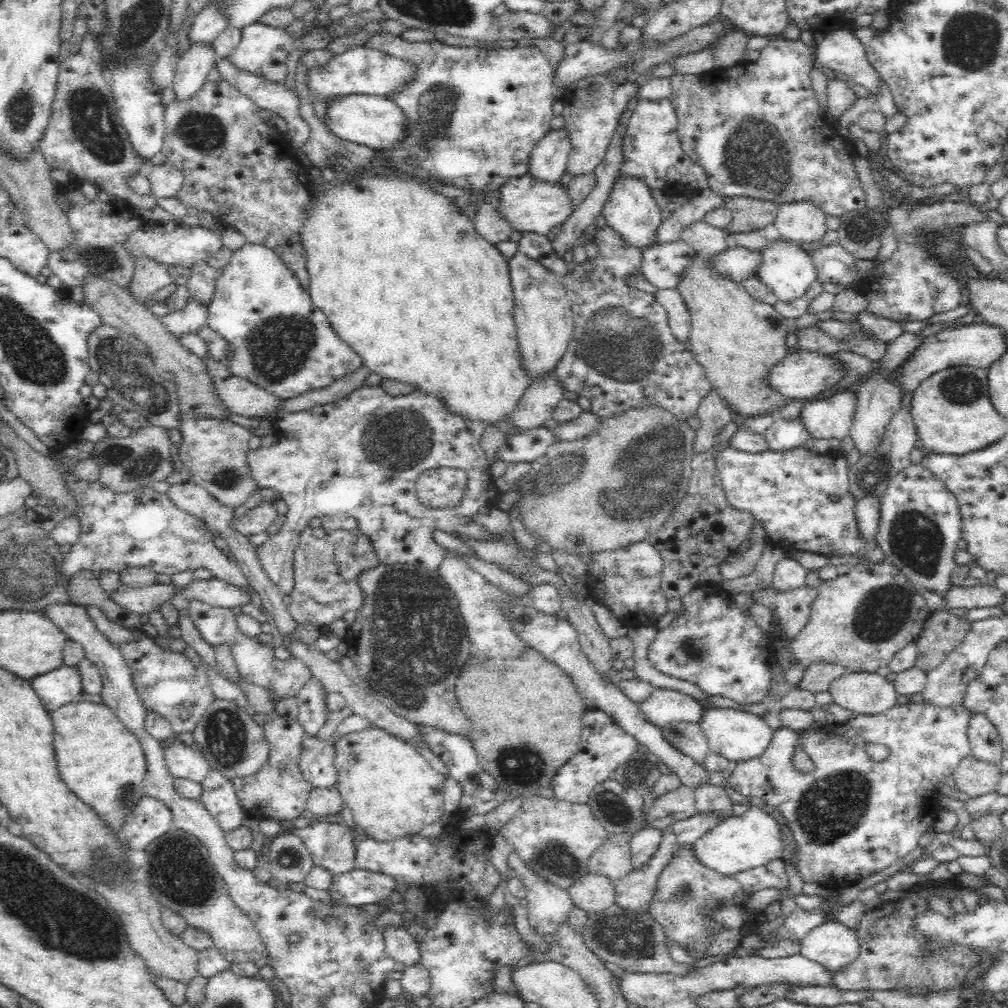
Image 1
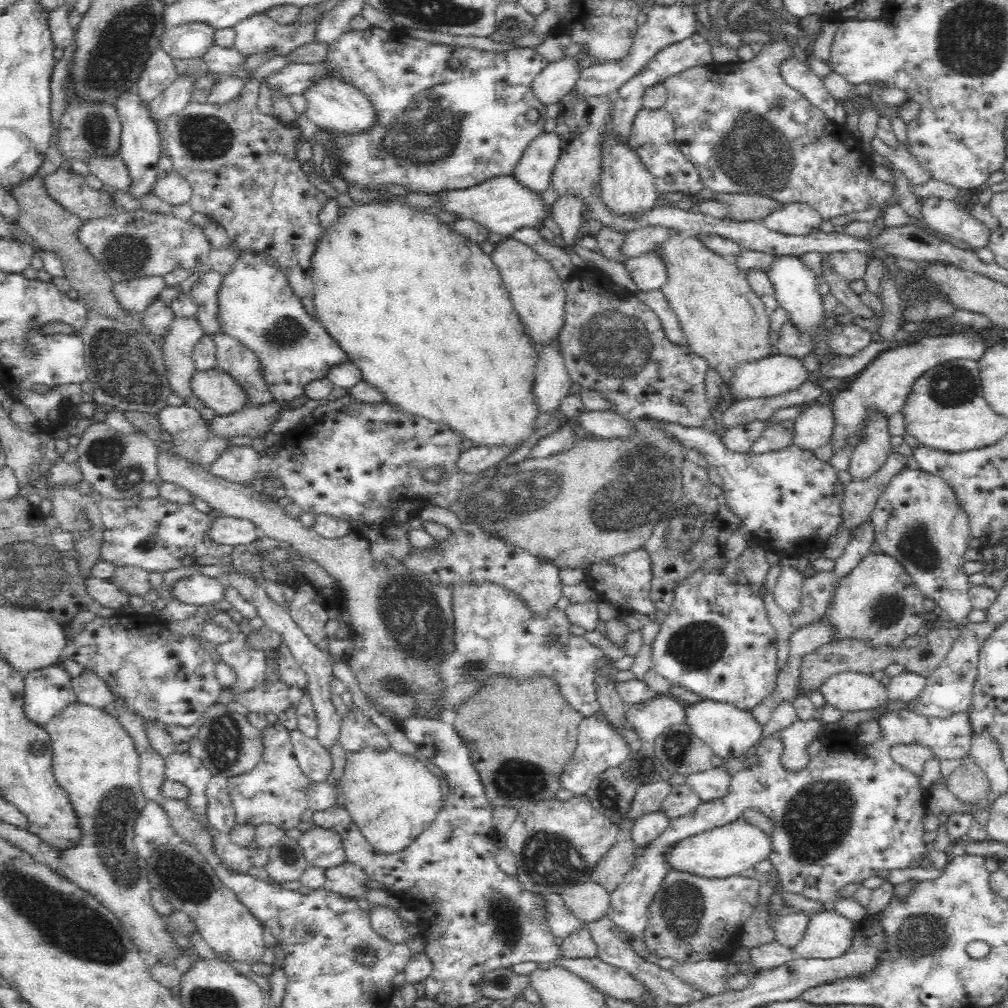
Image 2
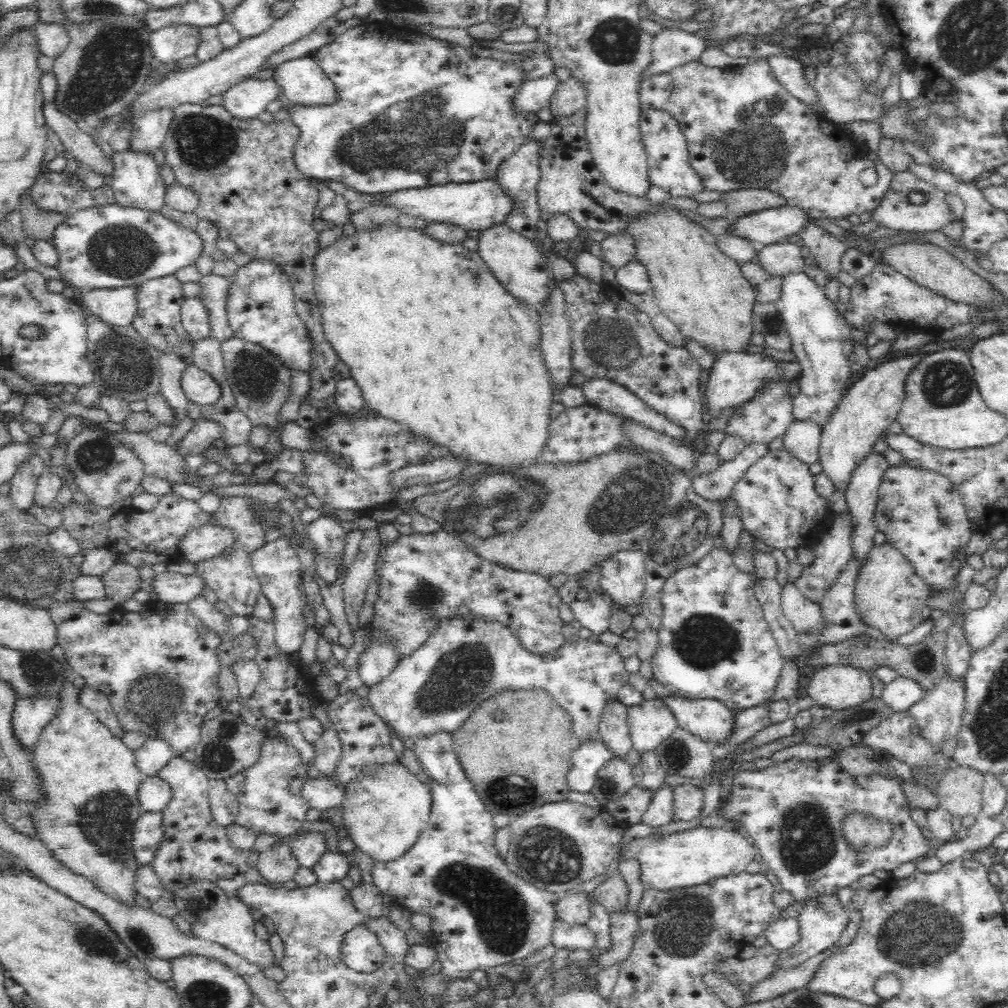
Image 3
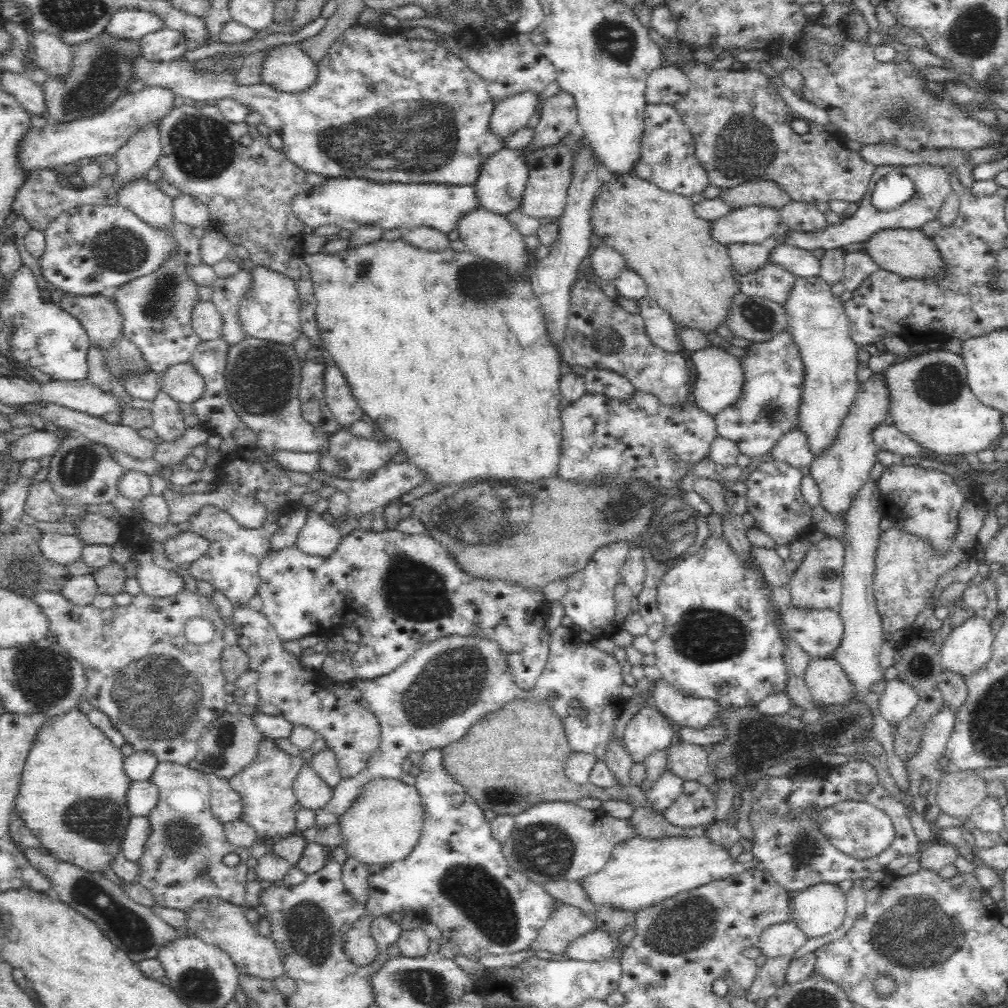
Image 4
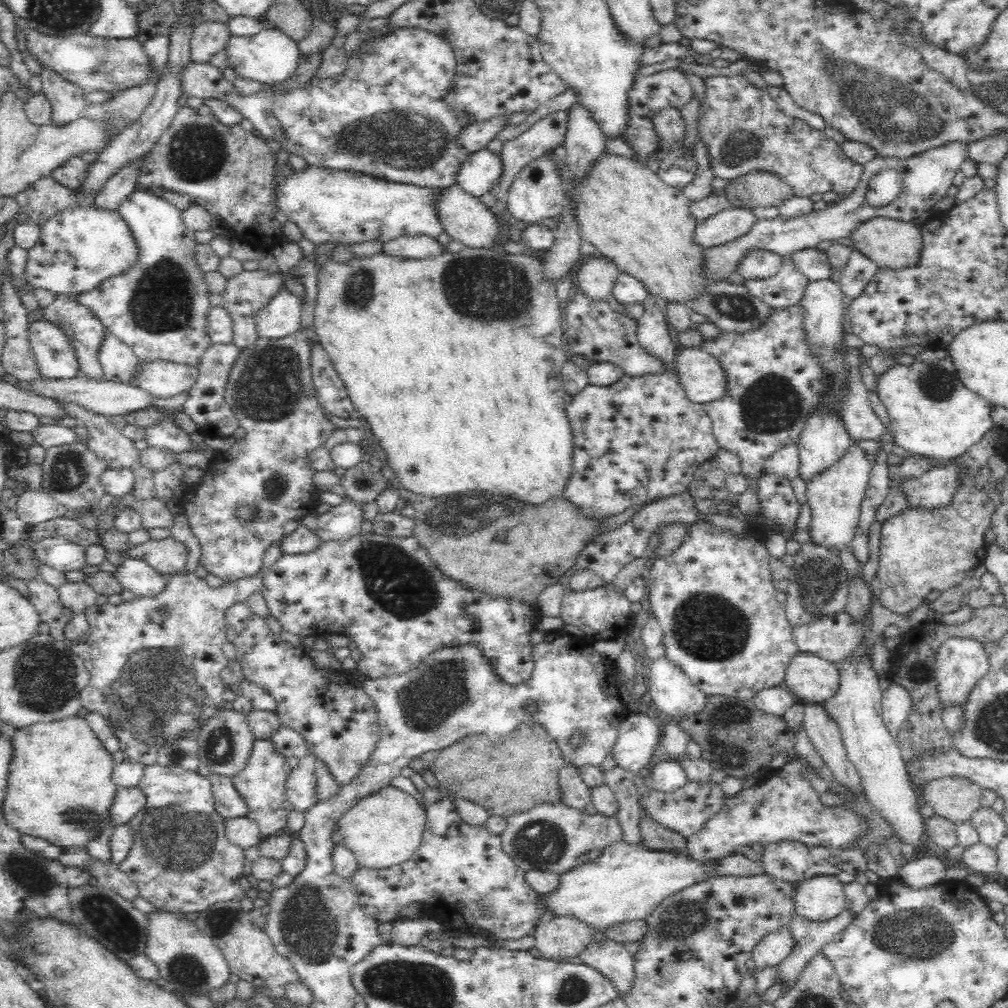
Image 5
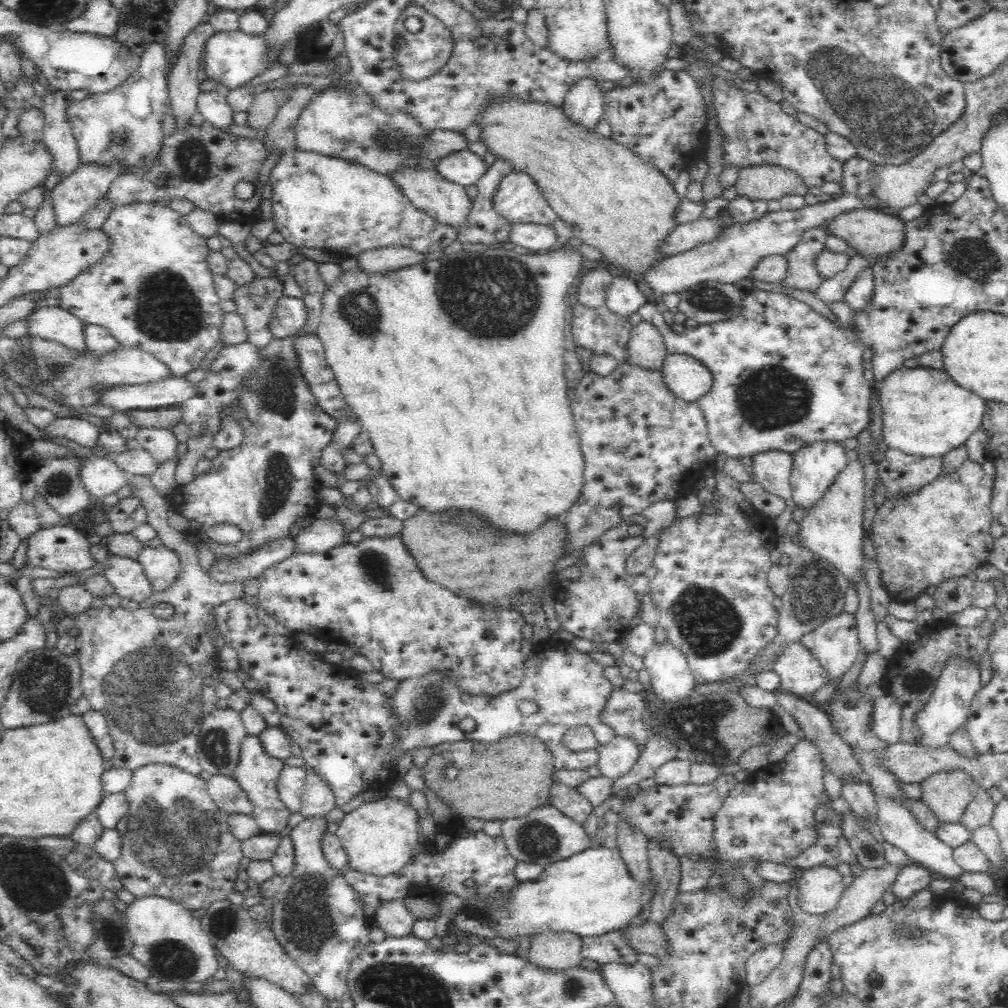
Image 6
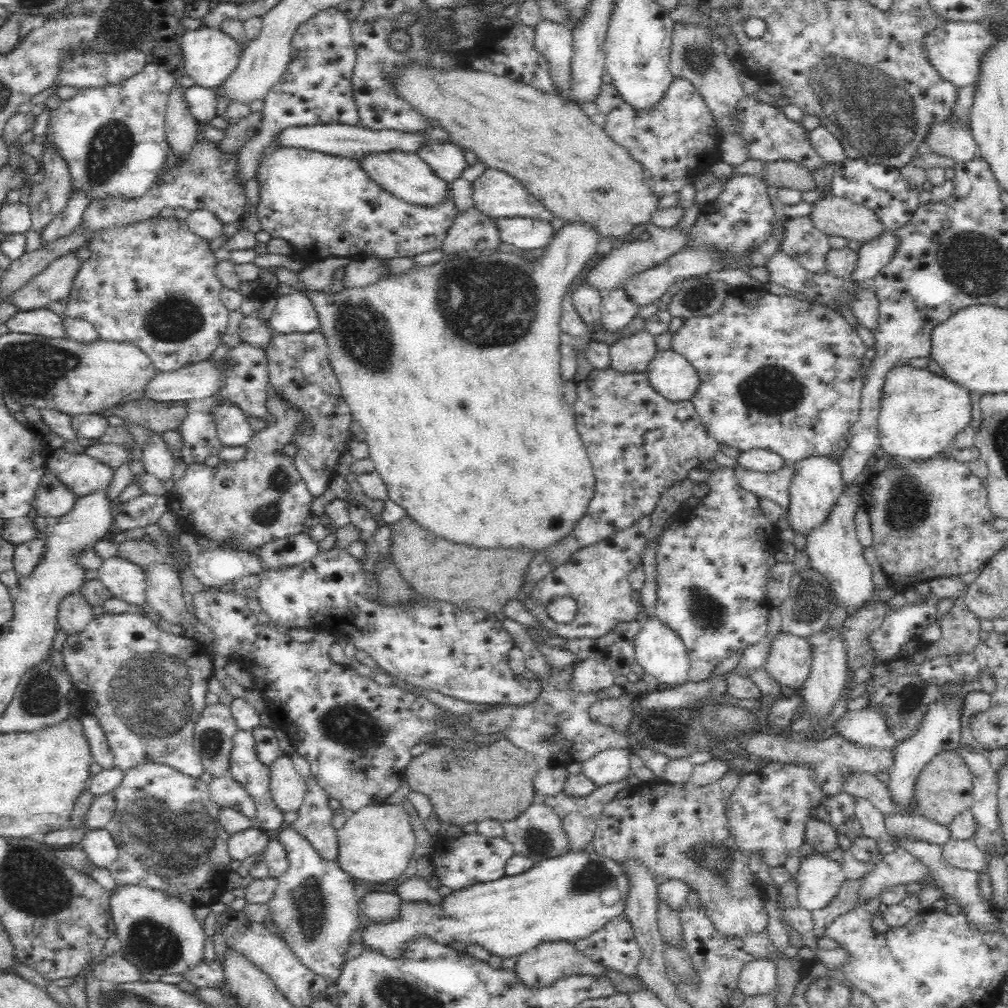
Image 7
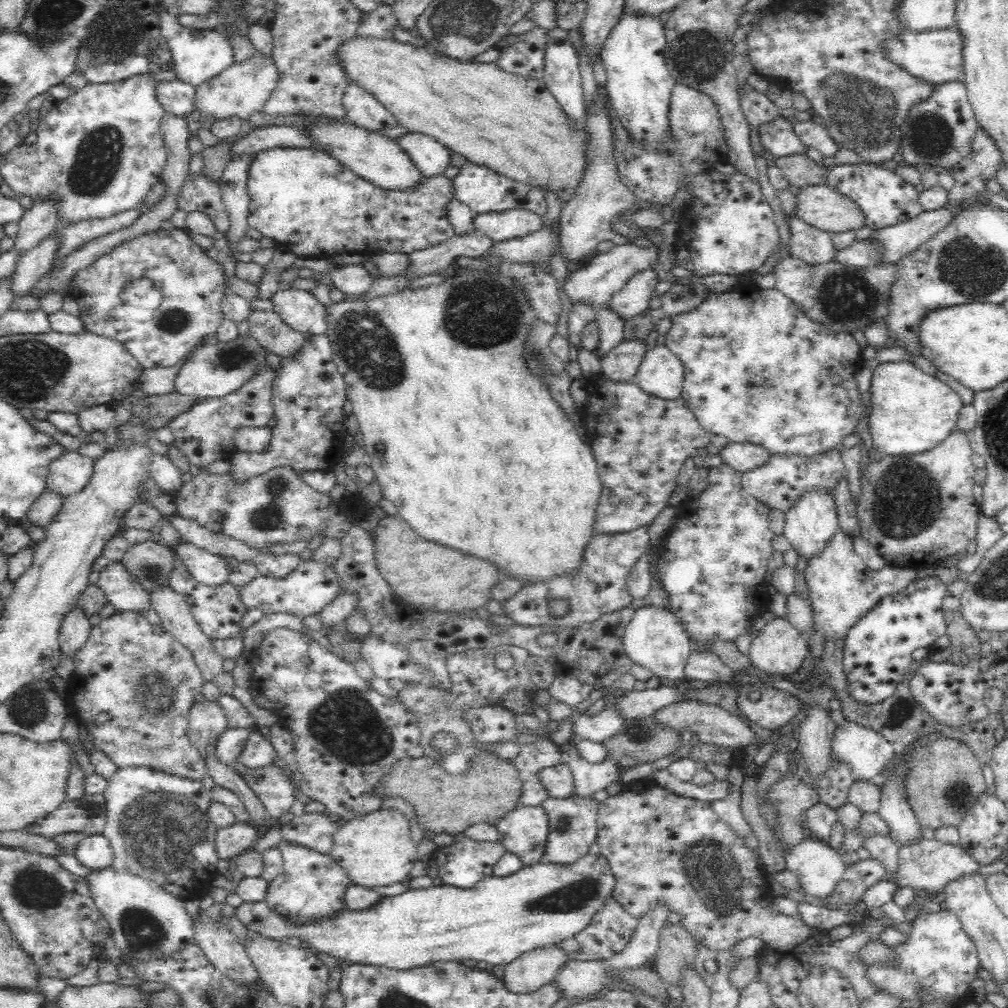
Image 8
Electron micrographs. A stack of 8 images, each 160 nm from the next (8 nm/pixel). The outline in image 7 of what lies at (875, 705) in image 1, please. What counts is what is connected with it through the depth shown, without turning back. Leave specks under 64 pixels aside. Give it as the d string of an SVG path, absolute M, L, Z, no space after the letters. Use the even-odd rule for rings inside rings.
M779 632L772 646L765 671L787 691L800 693L812 666L812 649L807 638Z

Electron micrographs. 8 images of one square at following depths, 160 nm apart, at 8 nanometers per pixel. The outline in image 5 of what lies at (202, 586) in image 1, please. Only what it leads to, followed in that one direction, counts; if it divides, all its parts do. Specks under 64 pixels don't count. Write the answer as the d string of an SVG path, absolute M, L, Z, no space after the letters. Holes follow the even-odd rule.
M124 558L115 572L124 590L134 595L153 597L166 588L169 577L150 566L146 559Z

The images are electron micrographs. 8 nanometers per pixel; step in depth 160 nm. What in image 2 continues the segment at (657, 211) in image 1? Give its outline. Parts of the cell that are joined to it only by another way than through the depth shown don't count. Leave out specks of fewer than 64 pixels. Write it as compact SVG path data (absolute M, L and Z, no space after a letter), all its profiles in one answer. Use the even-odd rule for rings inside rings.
M609 128L606 129L606 136L604 136L604 144L602 144L602 166L601 175L599 176L601 186L600 197L602 204L607 208L607 210L609 210L609 212L611 212L611 214L615 214L615 216L625 216L625 218L633 218L633 220L640 220L640 216L644 216L646 212L650 212L652 208L656 208L657 206L656 200L658 200L659 193L656 190L654 177L650 174L650 172L648 172L648 169L642 164L642 161L639 160L639 158L635 156L633 152L631 152L628 144L617 144L615 140L609 140L609 135L607 134L608 129Z

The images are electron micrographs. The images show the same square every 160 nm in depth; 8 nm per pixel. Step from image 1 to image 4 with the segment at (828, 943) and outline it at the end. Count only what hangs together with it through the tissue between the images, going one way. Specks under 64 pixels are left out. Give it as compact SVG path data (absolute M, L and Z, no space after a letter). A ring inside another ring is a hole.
M817 885L793 895L791 920L810 938L826 937L842 926L846 914L845 894L837 885ZM794 954L767 958L767 961L759 967L758 976L754 984L746 991L746 997L750 1001L760 998L767 999L775 993L777 988L786 984L788 966L794 962Z

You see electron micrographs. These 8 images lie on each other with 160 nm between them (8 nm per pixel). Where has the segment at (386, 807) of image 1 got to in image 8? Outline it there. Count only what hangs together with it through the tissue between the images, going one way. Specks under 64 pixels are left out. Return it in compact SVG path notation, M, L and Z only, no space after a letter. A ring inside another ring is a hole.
M394 809L374 810L360 814L352 820L346 821L344 826L337 828L333 835L333 848L329 855L349 875L352 884L373 888L374 886L388 886L395 883L406 883L409 874L417 863L417 835L410 827L410 821L400 811Z

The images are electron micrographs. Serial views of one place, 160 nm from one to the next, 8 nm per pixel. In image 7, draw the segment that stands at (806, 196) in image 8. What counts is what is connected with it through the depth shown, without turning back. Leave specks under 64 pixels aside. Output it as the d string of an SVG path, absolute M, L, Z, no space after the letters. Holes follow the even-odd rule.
M834 195L816 200L810 216L814 219L814 226L824 234L858 240L861 244L872 242L890 231L886 230L876 211Z

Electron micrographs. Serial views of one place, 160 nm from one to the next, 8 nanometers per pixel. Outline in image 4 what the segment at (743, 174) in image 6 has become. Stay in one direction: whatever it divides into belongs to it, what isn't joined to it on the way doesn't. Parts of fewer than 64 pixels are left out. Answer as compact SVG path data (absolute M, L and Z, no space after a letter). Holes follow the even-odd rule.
M750 181L721 189L719 197L733 210L752 205L781 209L791 201L786 191L770 181Z

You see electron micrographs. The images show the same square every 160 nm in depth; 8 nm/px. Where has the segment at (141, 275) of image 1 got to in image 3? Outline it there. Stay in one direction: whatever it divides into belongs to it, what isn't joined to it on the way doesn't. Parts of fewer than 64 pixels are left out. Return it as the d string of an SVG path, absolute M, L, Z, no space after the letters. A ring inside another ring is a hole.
M139 285L84 290L82 299L90 311L115 326L129 326L138 312Z

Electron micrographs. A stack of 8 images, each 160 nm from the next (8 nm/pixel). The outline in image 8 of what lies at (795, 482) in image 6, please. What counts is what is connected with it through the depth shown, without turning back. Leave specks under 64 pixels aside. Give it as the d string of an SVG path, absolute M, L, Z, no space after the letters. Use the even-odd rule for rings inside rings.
M812 487L798 495L798 498L785 510L783 534L794 551L808 560L814 553L822 550L827 540L839 528L835 493L828 487Z

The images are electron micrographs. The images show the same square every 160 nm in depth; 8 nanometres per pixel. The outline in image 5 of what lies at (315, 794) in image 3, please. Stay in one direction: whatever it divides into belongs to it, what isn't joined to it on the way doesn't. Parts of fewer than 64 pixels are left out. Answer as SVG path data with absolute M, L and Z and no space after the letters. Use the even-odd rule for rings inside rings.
M309 750L299 758L298 765L293 768L289 780L286 781L286 796L294 806L294 811L304 813L319 802L316 761L316 754Z

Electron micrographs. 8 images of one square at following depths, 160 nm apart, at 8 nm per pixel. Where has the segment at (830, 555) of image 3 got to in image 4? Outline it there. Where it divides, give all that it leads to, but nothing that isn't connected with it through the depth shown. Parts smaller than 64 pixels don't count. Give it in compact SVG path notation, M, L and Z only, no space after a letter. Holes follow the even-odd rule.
M826 536L812 544L796 572L790 576L788 587L792 604L806 608L829 608L838 610L843 589L843 566L845 562L845 543L840 539Z

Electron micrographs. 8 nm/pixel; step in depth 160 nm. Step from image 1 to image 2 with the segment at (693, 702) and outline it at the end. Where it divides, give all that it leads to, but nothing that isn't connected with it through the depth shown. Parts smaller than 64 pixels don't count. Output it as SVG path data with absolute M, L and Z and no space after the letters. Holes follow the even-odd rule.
M657 694L654 698L628 706L624 718L634 726L634 731L642 742L653 743L669 726L686 723L686 708L688 704L682 699L672 697L670 694Z

